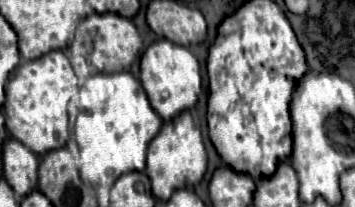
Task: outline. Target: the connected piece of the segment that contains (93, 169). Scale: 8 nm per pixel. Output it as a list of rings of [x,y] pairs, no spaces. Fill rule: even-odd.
[[[116,72],[116,74],[96,74],[84,82],[78,92],[78,108],[80,114],[76,118],[76,142],[80,148],[80,178],[94,186],[106,184],[112,186],[124,172],[142,172],[146,168],[146,150],[156,132],[162,128],[160,116],[156,116],[154,108],[150,106],[144,88],[130,72]]]

